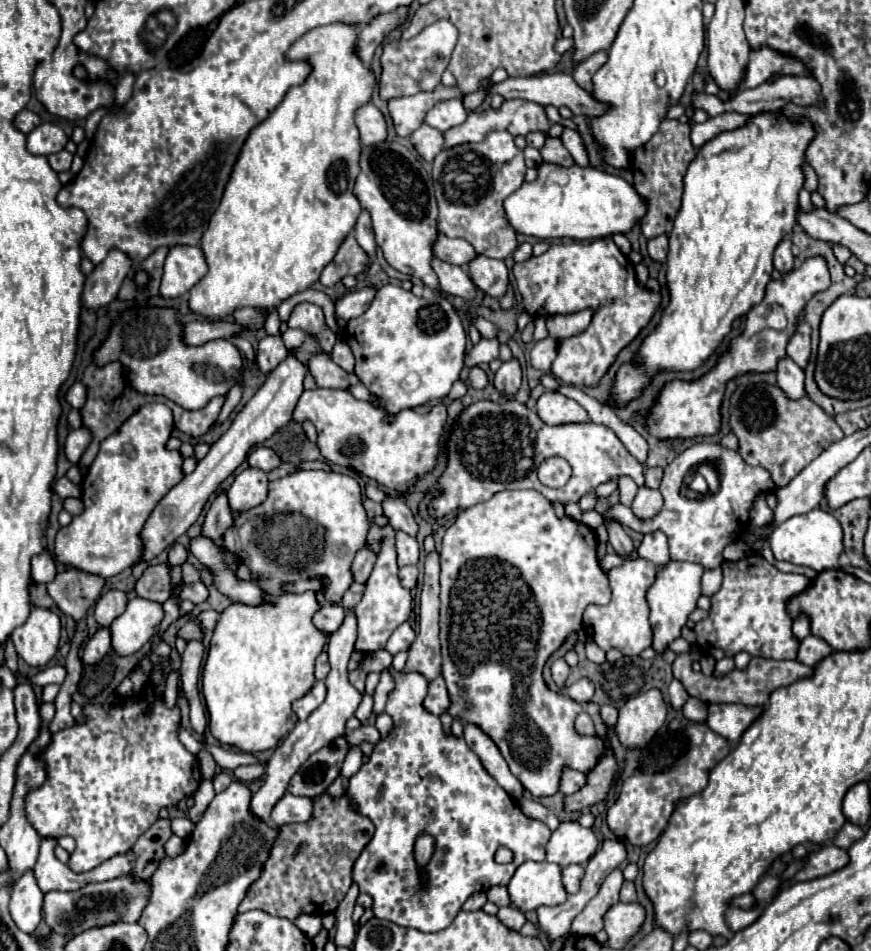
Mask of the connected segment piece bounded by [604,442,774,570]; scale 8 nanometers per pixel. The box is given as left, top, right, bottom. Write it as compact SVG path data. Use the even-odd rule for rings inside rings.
M694 444L692 448L678 454L666 468L660 484L660 492L664 496L664 506L654 518L638 518L628 506L616 504L604 520L618 520L626 524L634 532L648 534L648 532L664 532L668 536L670 558L672 560L686 560L686 562L700 562L704 568L716 568L724 562L722 550L732 540L740 538L740 534L748 528L748 510L752 508L754 498L760 492L772 492L774 482L764 468L756 468L746 464L738 452L726 450L720 444ZM698 458L716 458L714 466L718 468L718 492L714 494L696 494L684 486L684 476L700 464Z

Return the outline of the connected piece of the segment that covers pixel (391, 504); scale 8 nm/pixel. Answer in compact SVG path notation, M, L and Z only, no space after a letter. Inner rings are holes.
M388 496L388 498L382 502L382 508L384 508L384 514L390 518L390 526L392 526L394 530L402 530L402 532L406 532L406 534L412 536L412 538L418 536L416 518L414 518L412 510L404 504L402 498L398 498L398 496Z

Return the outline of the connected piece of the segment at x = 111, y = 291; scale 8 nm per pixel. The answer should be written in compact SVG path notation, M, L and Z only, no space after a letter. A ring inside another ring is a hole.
M112 248L112 252L108 252L108 256L92 270L92 274L86 276L82 296L84 306L88 310L96 310L100 306L110 304L116 298L130 268L132 258L126 252Z

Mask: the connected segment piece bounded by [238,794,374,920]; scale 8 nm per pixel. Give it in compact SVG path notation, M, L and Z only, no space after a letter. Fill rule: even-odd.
M328 794L314 798L314 816L310 822L304 824L288 824L278 828L278 840L272 846L270 858L264 864L262 876L248 888L246 898L238 906L238 912L250 912L250 910L262 910L270 916L280 916L288 920L296 920L300 914L316 914L324 916L338 908L342 898L346 896L348 888L352 886L352 864L368 844L374 832L374 824L352 810L346 796L332 800Z

